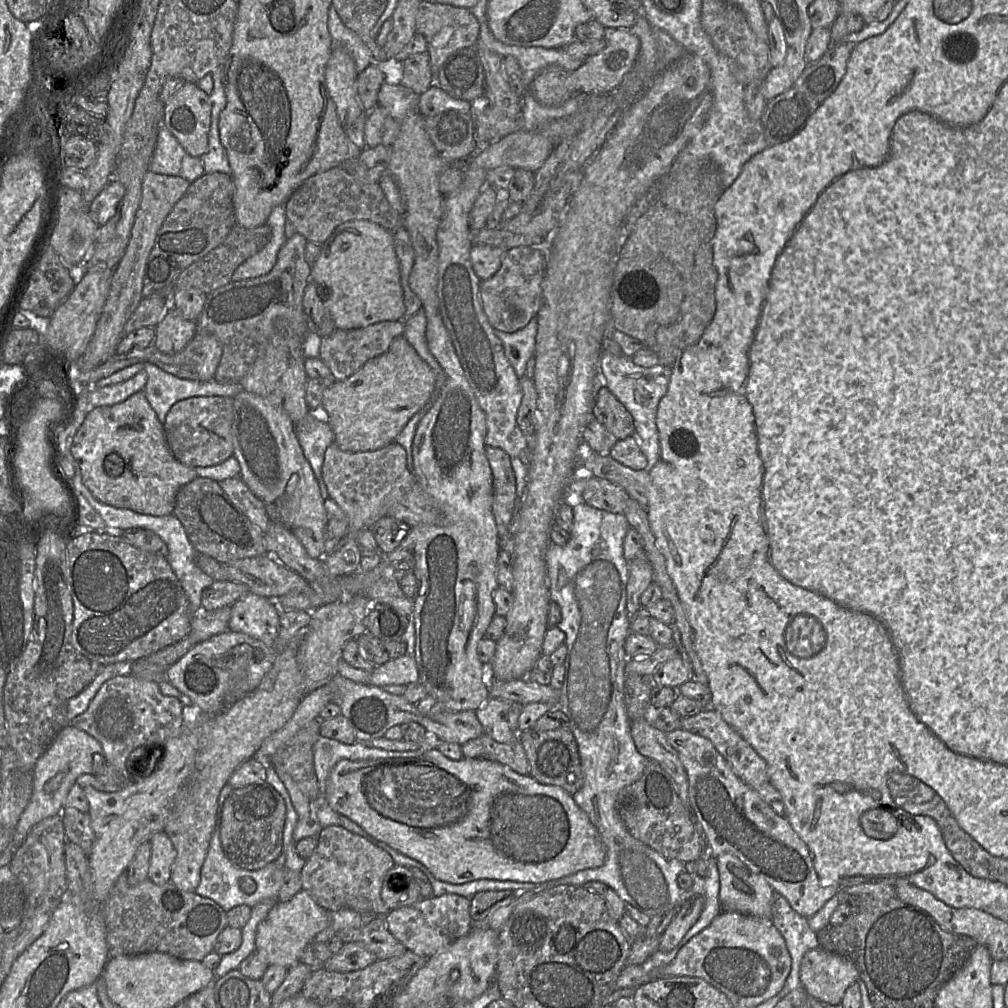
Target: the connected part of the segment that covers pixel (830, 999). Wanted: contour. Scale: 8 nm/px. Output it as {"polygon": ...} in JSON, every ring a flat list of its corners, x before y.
{"polygon":[[821,947,809,950,801,961,802,989,824,1005,841,1005,846,990,859,978,852,962]]}

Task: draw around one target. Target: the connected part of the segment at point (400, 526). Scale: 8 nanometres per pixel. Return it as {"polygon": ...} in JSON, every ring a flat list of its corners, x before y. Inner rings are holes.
{"polygon":[[385,515,370,527,378,550,384,555,392,553,406,538,411,527,404,521]]}

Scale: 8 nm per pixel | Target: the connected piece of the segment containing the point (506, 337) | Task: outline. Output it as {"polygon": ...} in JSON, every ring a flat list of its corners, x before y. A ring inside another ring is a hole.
{"polygon":[[534,317,527,326,513,333,494,329,507,360,519,378,524,376,527,362,534,355,537,327,537,319]]}

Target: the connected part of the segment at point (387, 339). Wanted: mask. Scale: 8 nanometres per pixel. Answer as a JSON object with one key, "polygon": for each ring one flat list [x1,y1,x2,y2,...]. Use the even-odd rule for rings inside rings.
{"polygon":[[382,321,357,329,336,329,321,338,319,357,329,367,334,380,342,381,356,373,366,362,385,353,396,337,404,332,403,321]]}

